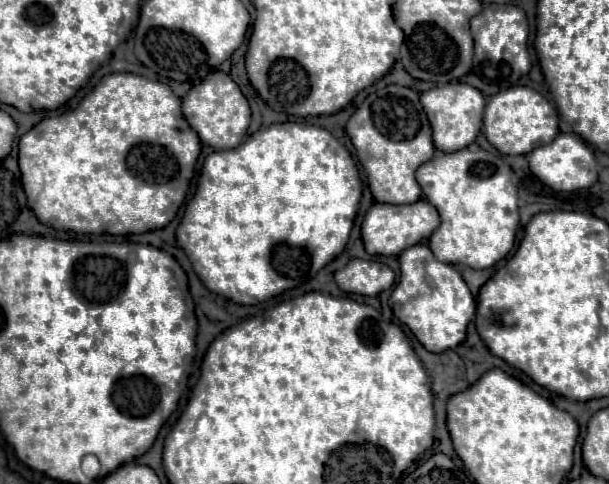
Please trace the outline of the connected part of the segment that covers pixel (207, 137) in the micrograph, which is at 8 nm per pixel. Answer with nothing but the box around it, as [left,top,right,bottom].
[182,72,250,150]

